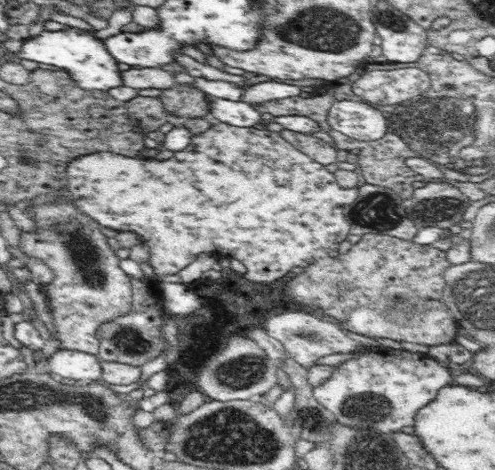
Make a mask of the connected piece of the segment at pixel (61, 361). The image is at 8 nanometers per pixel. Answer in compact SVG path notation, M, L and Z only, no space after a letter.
M58 349L50 359L47 361L46 359L40 360L40 362L36 362L36 364L38 371L49 372L48 374L54 374L56 378L64 378L67 382L71 383L91 382L100 379L103 374L102 365L100 365L100 360L97 355L77 350Z

